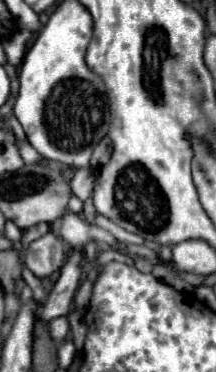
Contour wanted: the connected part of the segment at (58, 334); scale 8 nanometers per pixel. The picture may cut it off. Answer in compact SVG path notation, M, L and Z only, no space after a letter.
M55 318L49 322L49 332L55 342L63 342L69 336L69 322L67 318Z

